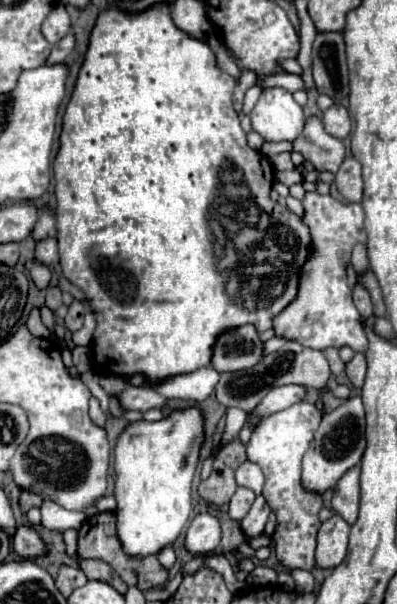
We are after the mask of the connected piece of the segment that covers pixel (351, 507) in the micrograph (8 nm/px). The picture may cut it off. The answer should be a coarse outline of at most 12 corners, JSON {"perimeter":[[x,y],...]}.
{"perimeter":[[360,466],[334,486],[332,508],[352,526],[358,518]]}

